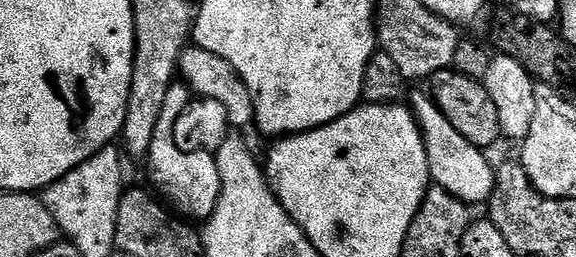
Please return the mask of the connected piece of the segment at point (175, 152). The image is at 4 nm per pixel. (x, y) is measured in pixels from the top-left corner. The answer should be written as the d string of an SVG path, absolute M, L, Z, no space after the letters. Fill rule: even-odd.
M175 81L168 89L156 129L146 156L151 183L168 199L167 204L183 218L208 220L217 206L221 193L221 179L215 156L209 151L190 152L176 142L176 123L192 101L192 92L182 81Z

